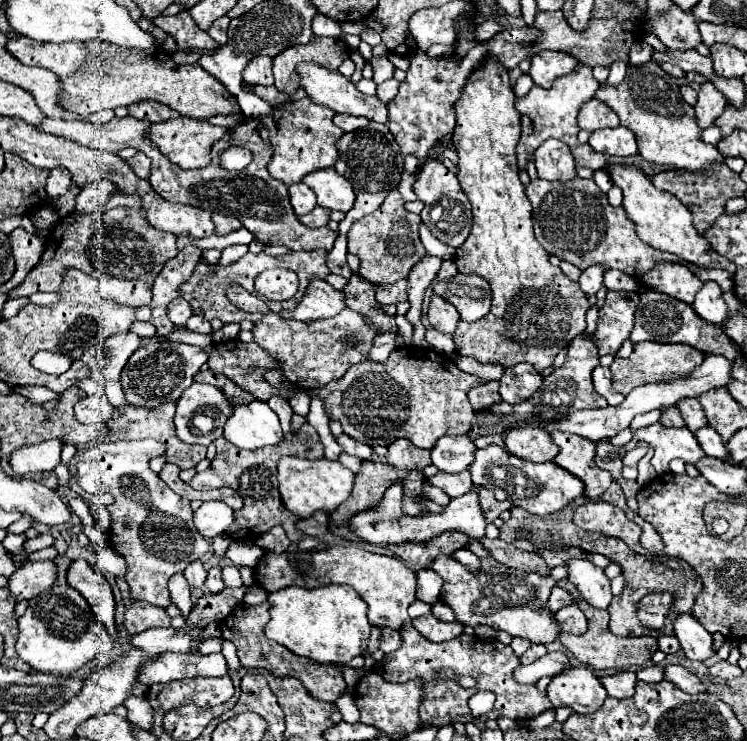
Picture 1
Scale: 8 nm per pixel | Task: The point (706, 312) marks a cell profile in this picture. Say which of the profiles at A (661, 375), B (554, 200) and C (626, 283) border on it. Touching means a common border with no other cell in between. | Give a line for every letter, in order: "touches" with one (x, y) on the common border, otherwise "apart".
A: apart
B: touches (716, 282)
C: apart

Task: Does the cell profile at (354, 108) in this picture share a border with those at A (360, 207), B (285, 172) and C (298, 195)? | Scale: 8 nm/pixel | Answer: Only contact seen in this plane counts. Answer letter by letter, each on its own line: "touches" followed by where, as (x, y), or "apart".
A: touches (378, 122)
B: touches (322, 104)
C: apart

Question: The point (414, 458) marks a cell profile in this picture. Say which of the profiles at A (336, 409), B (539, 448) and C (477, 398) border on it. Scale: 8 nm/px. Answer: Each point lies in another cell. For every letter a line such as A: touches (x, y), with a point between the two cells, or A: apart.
A: touches (411, 443)
B: apart
C: apart

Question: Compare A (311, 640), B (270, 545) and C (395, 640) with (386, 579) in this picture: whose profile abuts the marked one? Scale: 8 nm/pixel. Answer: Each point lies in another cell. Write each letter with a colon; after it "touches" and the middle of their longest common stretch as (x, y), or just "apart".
A: touches (326, 585)
B: touches (276, 553)
C: touches (391, 627)

